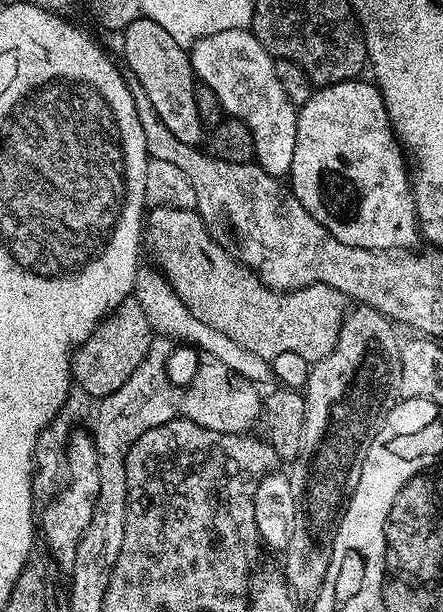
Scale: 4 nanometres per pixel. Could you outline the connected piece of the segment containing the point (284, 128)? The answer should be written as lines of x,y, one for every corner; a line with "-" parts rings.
251,29
214,32
199,38
190,47
192,73
199,85
214,91
225,115
242,120
254,136
255,163
272,178
287,179
292,173
294,148
298,140
298,108
286,96
278,76
274,76
274,59
262,48

